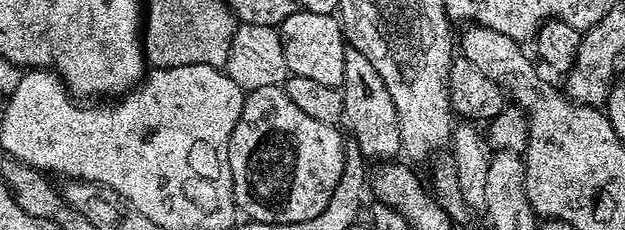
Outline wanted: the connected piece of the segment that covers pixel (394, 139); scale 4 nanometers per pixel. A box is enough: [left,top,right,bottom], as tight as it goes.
[340,47,402,163]

